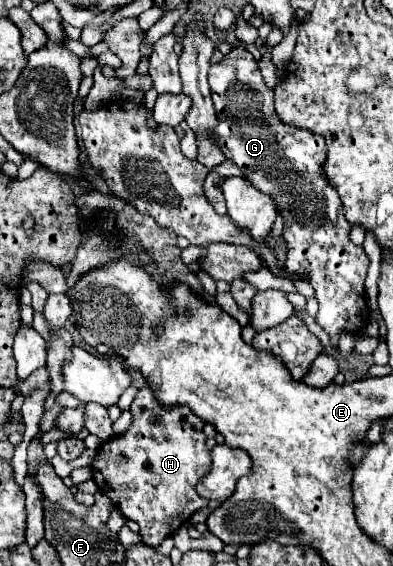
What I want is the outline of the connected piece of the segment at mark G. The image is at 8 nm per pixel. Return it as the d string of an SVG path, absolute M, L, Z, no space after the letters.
M233 48L227 56L223 56L221 62L213 64L209 76L209 86L211 86L211 96L213 104L217 110L217 144L223 150L227 160L233 160L245 174L249 182L255 184L255 188L263 190L269 194L277 210L283 214L285 228L283 228L283 238L287 242L287 260L285 260L285 270L287 272L305 272L309 284L315 290L315 298L319 302L319 314L317 314L317 324L331 336L331 342L337 344L341 332L351 332L355 334L357 328L367 324L369 318L369 308L365 302L365 276L367 276L367 266L369 258L361 246L355 246L349 240L349 222L343 218L343 206L339 202L339 196L335 194L335 188L323 178L323 170L319 166L327 158L327 146L321 136L311 133L295 126L283 124L277 114L275 114L275 102L273 102L273 90L265 86L263 76L259 72L257 60L253 54L245 48Z

